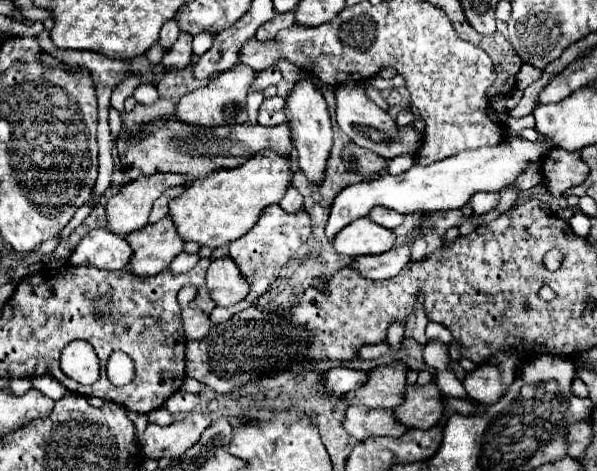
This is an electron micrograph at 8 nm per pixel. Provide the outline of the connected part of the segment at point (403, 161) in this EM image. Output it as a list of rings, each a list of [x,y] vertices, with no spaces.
[[[401,154],[401,156],[395,156],[387,168],[389,174],[403,174],[407,172],[411,166],[415,164],[415,158],[411,154]]]

